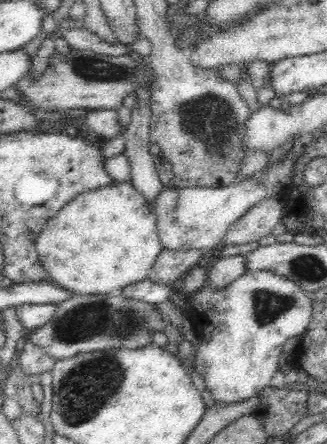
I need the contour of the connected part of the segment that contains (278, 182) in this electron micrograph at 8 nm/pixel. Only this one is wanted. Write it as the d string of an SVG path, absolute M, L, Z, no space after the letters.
M290 158L278 160L272 168L265 168L260 174L237 180L229 186L164 188L155 199L153 214L156 218L157 236L162 250L186 252L187 250L205 251L216 246L224 239L226 232L248 210L258 205L271 193L280 196L284 186L292 181L295 162Z

